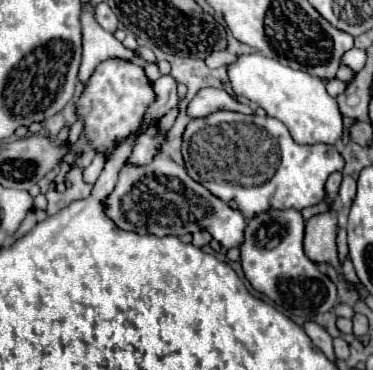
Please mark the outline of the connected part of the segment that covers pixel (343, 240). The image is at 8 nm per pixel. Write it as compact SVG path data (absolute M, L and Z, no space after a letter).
M340 227L337 234L337 246L338 246L338 255L340 258L340 263L344 262L346 257L349 255L348 245L347 245L347 231L345 228Z

